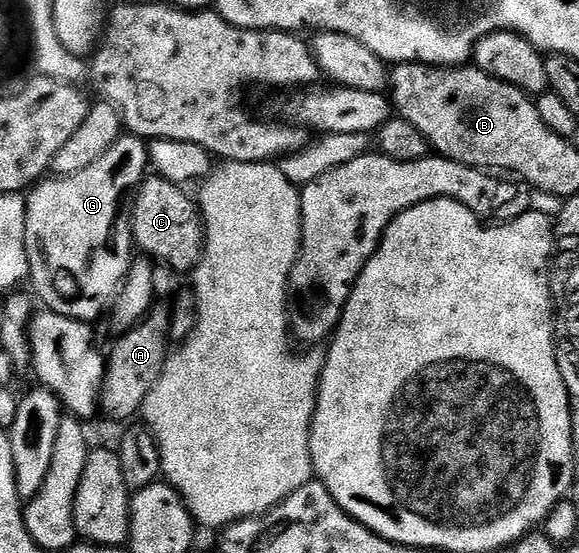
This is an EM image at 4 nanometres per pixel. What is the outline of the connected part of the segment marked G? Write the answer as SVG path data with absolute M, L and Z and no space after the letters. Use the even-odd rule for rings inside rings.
M122 135L117 142L107 151L107 155L103 155L103 159L95 159L95 163L91 163L91 167L87 167L87 171L79 171L79 175L71 175L70 177L57 177L42 180L40 183L32 186L27 193L27 204L25 207L25 246L27 247L27 259L29 260L29 276L28 280L33 281L31 286L32 292L36 294L46 310L50 313L58 313L59 315L67 315L76 321L86 323L96 322L96 317L101 312L108 310L113 302L117 299L122 285L125 284L125 276L129 273L129 266L135 260L135 246L133 243L133 232L131 231L131 223L129 222L129 211L133 194L140 187L142 181L147 176L147 170L150 168L149 151L146 142L142 138L132 135Z

